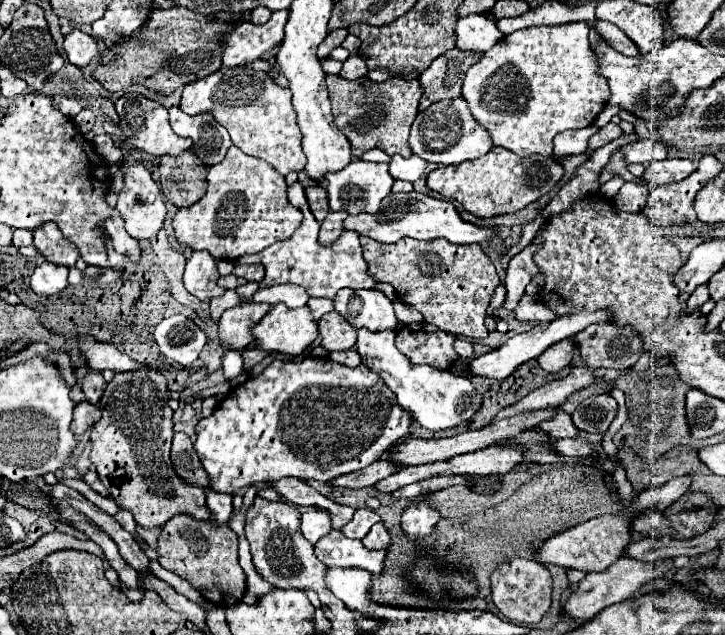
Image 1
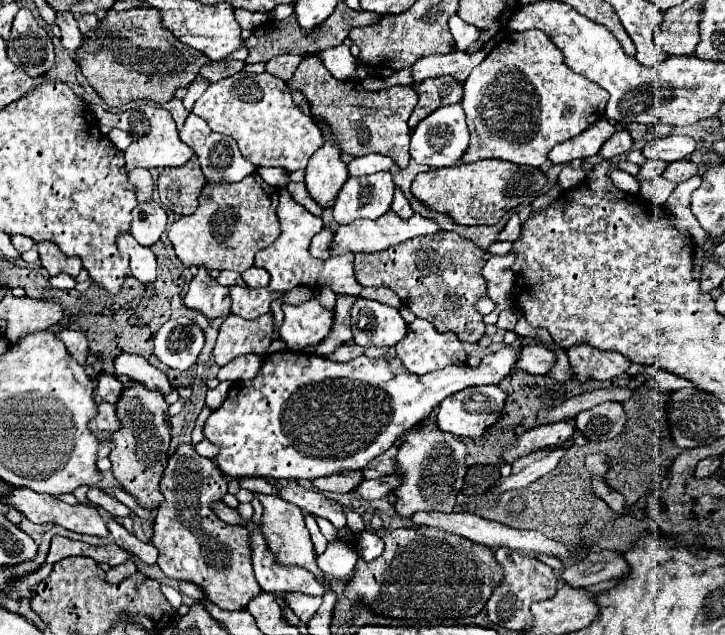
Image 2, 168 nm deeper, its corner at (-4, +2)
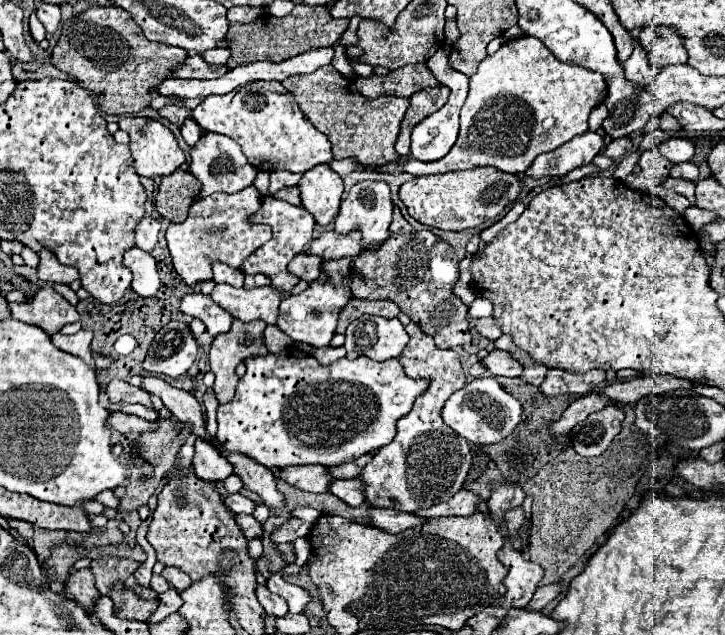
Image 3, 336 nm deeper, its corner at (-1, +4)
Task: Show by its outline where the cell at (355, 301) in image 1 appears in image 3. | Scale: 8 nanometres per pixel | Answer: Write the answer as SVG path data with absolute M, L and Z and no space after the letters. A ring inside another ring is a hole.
M360 316L346 330L348 352L360 352L372 360L388 360L400 356L404 346L408 344L408 334L398 318L382 318L382 316Z

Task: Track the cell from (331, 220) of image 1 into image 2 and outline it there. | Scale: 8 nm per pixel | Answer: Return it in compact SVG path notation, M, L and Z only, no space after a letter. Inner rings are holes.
M329 228L321 230L313 240L311 240L311 246L309 246L309 252L313 258L319 258L319 260L327 260L331 254L329 254L329 242L333 240L333 232Z

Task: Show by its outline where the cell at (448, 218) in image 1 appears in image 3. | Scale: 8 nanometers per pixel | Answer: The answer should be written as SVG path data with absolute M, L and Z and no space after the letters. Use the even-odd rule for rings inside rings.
M328 230L324 234L320 234L316 240L312 240L310 254L316 254L324 260L330 258L340 258L340 256L358 256L358 252L362 252L362 234L358 230L348 232L348 234L340 234L334 230Z

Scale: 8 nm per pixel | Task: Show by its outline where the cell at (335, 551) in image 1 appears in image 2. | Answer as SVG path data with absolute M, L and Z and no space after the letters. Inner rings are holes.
M317 518L317 524L319 524L321 534L323 534L329 542L335 542L335 538L337 538L337 530L335 530L335 526L333 526L329 520L325 520L325 518Z

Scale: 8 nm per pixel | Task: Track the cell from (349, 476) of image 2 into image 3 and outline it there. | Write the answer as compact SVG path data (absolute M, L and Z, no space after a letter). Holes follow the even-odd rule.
M292 466L280 470L280 478L306 492L328 492L334 476L326 476L326 466Z

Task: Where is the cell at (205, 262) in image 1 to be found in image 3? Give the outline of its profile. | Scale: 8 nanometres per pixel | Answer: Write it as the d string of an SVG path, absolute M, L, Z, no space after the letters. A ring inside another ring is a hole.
M190 292L182 298L182 306L180 310L184 314L190 314L192 318L198 318L206 324L206 330L210 336L218 336L222 332L228 332L232 326L232 316L220 308L218 304L212 302L210 294L202 294L202 292Z

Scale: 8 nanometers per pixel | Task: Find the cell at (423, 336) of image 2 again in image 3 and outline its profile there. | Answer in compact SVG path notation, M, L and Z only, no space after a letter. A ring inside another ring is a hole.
M414 322L406 326L406 332L410 342L400 354L404 372L410 378L430 378L432 384L422 396L418 396L410 414L398 420L396 438L374 454L374 460L364 466L360 480L366 484L366 500L372 506L414 512L450 500L464 484L472 454L470 444L440 418L440 410L448 396L454 390L460 390L466 382L458 352L438 348L434 338L426 336Z

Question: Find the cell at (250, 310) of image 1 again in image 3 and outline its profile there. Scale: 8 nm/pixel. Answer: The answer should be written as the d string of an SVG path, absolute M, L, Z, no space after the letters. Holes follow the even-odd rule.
M234 320L230 332L226 334L218 334L210 346L210 368L216 376L216 382L214 382L214 392L218 396L218 402L220 404L226 404L232 400L234 392L236 392L236 384L238 384L238 376L236 376L236 366L250 358L250 356L266 356L268 354L268 348L264 344L264 328L266 328L266 322L264 320L254 320L254 322L240 322L240 320Z

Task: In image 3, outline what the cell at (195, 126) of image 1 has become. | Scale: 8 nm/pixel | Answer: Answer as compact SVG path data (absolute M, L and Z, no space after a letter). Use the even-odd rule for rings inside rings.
M204 132L198 140L198 144L194 144L194 148L190 148L190 156L192 156L192 162L190 162L190 172L200 180L202 184L202 190L200 190L200 196L206 198L214 192L238 192L246 186L250 186L254 182L254 176L256 176L256 168L246 160L246 156L242 154L240 146L230 140L228 136L222 136L222 134L212 134L212 132Z

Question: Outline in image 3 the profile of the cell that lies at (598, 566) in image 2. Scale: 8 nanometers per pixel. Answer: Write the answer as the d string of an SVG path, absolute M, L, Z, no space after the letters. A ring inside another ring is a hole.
M552 582L552 584L548 584L548 586L542 586L542 588L536 590L534 598L530 600L530 604L528 604L526 608L528 608L528 610L542 610L542 608L546 608L558 594L560 594L560 582Z

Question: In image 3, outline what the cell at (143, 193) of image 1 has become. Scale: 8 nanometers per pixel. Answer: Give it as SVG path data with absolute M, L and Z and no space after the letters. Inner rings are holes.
M144 216L136 226L136 246L144 252L152 252L152 248L158 242L160 222L152 216Z

